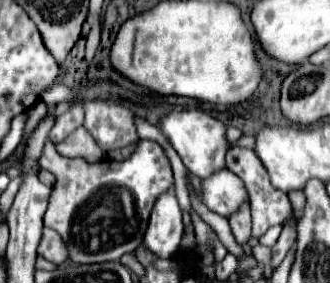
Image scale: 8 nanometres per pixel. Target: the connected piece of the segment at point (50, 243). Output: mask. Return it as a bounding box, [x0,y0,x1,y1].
[37,227,67,265]

